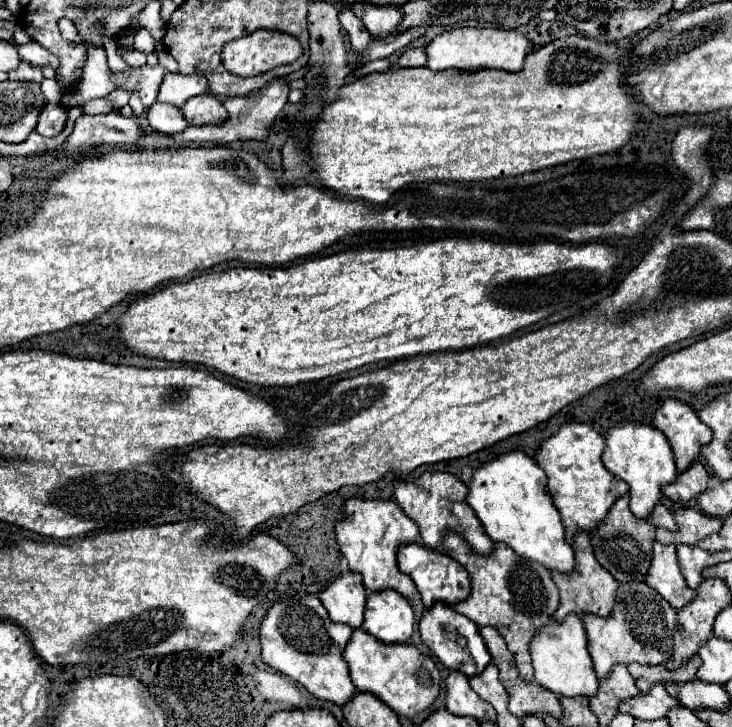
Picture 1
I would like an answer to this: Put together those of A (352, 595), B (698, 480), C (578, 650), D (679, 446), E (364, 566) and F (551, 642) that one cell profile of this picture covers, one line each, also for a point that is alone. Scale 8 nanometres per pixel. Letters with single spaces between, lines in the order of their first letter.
A
B
C F
D
E

